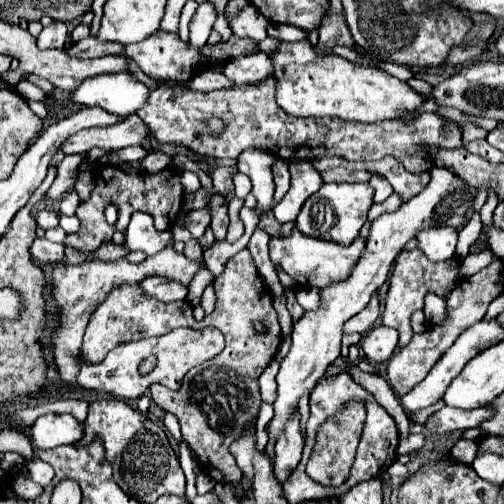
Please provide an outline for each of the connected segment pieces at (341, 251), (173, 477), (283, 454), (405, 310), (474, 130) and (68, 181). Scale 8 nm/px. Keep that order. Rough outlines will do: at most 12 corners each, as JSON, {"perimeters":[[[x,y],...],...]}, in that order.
{"perimeters":[[[271,237],[275,265],[301,287],[345,281],[365,239]],[[125,401],[91,403],[77,447],[103,439],[113,479],[153,503],[185,495],[165,431]],[[295,413],[275,443],[275,479],[285,483],[301,461]],[[405,249],[393,265],[381,321],[411,337],[425,295],[449,297],[461,265]],[[464,123],[462,143],[486,138],[488,132],[471,123]],[[67,155],[47,199],[61,201],[73,187],[83,155]]]}

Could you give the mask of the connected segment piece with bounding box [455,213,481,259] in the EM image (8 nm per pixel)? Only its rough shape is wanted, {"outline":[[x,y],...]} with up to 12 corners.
{"outline":[[473,213],[471,221],[459,231],[455,257],[467,257],[467,249],[479,239],[481,219]]}

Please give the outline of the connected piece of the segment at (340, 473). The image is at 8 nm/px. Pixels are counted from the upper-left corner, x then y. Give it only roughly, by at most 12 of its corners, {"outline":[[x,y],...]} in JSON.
{"outline":[[359,401],[317,433],[307,475],[323,485],[349,477],[365,421]]}

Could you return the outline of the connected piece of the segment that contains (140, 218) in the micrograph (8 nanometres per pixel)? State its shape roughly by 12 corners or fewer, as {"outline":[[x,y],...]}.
{"outline":[[133,213],[125,231],[129,251],[159,253],[171,231],[157,233],[147,213]]}

